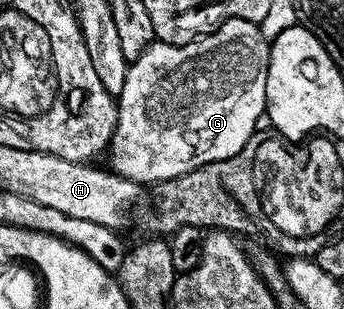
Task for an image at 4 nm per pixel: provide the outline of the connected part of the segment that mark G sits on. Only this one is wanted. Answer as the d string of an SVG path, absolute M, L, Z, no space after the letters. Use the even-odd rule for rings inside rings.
M229 18L227 22L211 30L209 34L203 34L195 42L189 42L183 46L173 46L167 42L153 41L148 49L139 56L136 61L126 67L126 83L118 102L118 127L108 147L109 169L122 178L127 178L139 184L152 182L159 184L171 178L184 176L204 164L212 164L214 161L224 161L229 158L237 159L238 153L242 154L251 138L255 137L258 121L263 121L266 113L266 85L268 84L268 64L270 63L270 42L262 35L261 25L257 22Z

